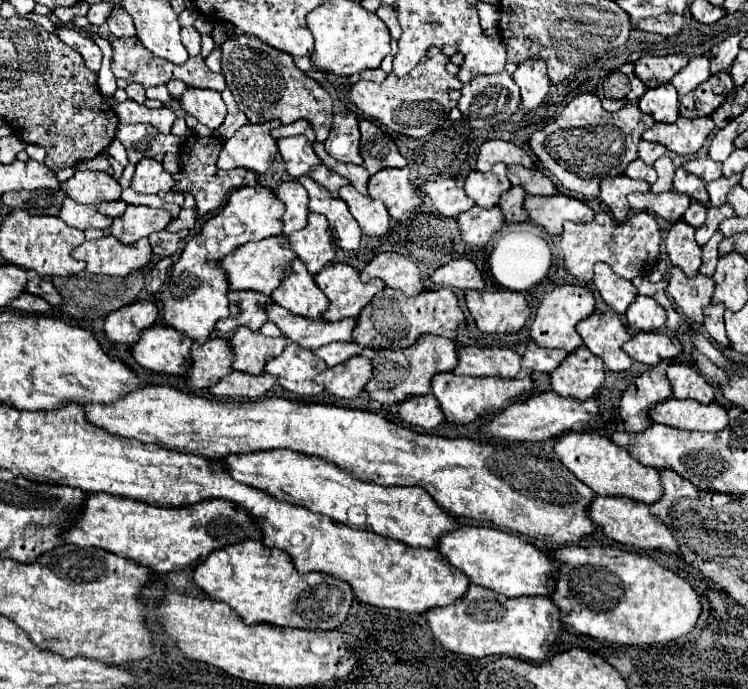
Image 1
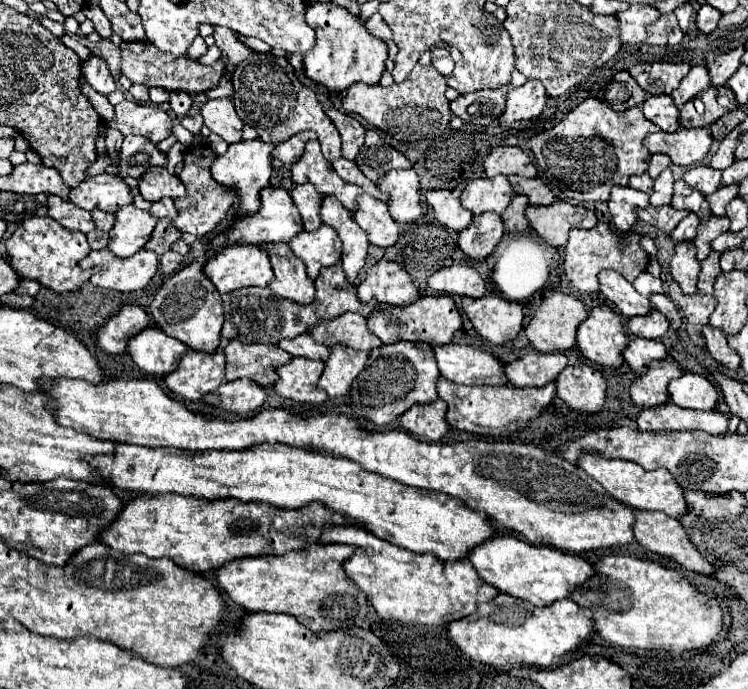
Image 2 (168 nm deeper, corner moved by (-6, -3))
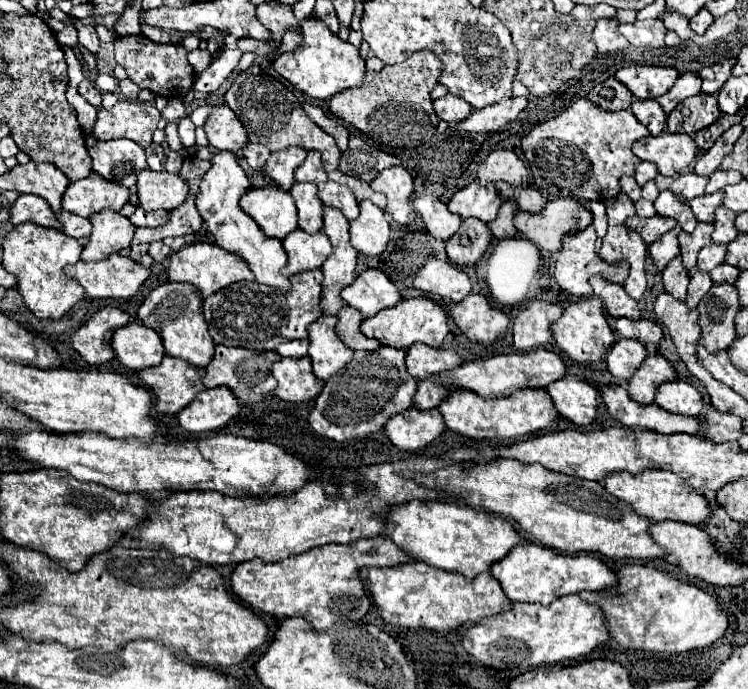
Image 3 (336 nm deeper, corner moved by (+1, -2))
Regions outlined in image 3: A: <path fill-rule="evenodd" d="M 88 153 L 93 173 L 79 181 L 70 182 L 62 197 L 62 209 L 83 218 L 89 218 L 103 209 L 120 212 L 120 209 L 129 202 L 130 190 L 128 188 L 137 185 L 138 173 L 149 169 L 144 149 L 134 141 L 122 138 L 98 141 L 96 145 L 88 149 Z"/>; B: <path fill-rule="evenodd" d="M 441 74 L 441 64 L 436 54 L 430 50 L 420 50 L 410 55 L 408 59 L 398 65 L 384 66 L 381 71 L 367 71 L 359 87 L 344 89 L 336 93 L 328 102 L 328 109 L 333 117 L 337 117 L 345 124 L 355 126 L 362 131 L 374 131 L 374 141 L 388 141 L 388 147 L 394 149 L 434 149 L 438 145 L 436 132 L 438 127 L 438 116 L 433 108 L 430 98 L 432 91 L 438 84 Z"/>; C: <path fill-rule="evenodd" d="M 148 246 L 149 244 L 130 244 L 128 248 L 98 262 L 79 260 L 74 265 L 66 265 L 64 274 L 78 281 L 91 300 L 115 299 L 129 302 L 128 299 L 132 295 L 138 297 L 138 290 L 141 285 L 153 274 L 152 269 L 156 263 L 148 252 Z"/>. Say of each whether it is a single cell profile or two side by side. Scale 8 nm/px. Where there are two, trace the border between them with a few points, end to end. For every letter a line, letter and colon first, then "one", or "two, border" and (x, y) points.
A: two, border (93, 173), (96, 172), (103, 178), (127, 188)
B: one
C: two, border (118, 254), (130, 257), (151, 270)

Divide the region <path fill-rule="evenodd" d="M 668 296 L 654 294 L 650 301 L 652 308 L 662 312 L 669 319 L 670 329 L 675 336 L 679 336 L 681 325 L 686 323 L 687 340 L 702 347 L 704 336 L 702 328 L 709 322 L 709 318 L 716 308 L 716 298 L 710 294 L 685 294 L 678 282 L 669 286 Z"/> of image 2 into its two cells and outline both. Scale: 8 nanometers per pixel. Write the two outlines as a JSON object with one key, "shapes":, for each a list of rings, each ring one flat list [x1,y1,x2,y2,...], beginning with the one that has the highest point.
{"shapes":[[[675,281,669,286,668,291,668,298,679,309,684,323,686,323,687,340,702,347,704,341,702,328,708,324,709,318,716,308,715,296,701,293,685,294,681,291,679,283]],[[654,294,651,296,650,301,652,308,659,310,659,312,662,312,662,314,669,319,669,331,673,332,675,336,679,336,679,329,681,325,684,324,684,319,672,300,665,294]]]}

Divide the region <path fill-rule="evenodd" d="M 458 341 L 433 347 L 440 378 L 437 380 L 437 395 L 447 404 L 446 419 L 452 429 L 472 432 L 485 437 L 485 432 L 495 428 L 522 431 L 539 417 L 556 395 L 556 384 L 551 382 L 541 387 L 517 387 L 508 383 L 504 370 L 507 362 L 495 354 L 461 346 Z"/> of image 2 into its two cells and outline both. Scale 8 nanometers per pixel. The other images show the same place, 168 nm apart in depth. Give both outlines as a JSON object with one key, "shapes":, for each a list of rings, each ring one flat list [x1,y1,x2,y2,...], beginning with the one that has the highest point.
{"shapes":[[[458,341,433,347,440,377,455,384,466,385,506,385,504,370,507,362,499,360,495,354,483,350,461,346]],[[446,378,437,380,437,395,447,404,446,419,452,429,472,432,485,437,485,432,495,428,522,431,533,420,539,417,556,395,556,384,551,382,541,387,517,387,506,385,466,385,455,384]]]}

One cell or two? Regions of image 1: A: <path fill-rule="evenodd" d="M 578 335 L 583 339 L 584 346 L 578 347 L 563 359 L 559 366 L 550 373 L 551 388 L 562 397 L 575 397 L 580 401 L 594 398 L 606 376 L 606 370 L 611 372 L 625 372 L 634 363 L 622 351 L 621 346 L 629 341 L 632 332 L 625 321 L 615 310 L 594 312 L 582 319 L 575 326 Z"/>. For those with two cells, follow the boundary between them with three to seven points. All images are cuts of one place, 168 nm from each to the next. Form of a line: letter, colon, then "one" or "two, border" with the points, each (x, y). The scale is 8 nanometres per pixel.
A: two, border (583, 346), (595, 354), (602, 361), (606, 369)

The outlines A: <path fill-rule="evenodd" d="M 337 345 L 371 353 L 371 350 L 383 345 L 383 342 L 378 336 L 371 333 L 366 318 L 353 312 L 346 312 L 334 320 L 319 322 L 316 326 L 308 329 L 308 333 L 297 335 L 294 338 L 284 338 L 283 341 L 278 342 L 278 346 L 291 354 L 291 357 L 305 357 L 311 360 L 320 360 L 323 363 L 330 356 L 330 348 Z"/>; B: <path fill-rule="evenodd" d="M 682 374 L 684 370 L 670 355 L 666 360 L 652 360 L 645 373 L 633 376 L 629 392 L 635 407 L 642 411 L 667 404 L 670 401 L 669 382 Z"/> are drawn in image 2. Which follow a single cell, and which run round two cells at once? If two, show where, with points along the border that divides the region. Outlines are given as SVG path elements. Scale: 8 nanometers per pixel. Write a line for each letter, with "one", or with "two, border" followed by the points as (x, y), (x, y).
A: two, border (308, 333), (310, 337), (326, 345), (329, 349)
B: one

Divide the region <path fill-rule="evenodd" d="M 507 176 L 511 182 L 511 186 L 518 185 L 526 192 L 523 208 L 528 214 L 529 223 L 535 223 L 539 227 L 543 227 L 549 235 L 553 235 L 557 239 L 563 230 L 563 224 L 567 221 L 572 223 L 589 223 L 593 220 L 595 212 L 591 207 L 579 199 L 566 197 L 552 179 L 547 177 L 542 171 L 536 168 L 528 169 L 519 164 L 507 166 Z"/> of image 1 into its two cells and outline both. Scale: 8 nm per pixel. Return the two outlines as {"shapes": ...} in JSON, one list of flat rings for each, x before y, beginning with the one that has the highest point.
{"shapes":[[[519,164,508,165,507,176,511,186,522,187,526,195,551,196,560,191,552,177,547,177,536,168,528,169]],[[559,191,551,196,535,196,526,195,523,203,523,208,528,214,529,223,535,223,539,227,543,227,549,235,553,235,557,239,563,230,563,224,567,221,572,221,572,223,589,223,593,220,595,212,592,211,591,207,585,204,579,199,574,199,572,197,566,197,562,194,563,191]]]}

